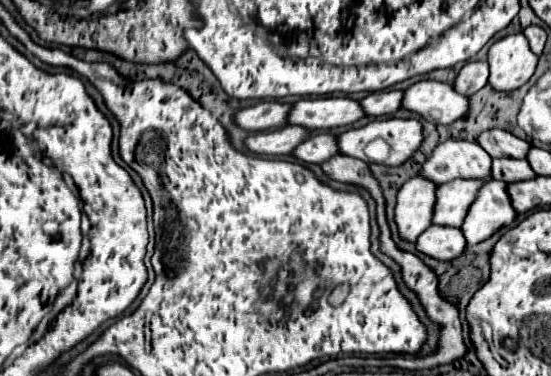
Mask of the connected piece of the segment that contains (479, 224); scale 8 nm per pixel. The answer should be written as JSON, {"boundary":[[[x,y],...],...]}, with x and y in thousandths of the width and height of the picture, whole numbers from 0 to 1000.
{"boundary":[[[889,479],[878,500],[871,500],[868,527],[853,548],[838,617],[849,654],[857,654],[889,633],[900,612],[926,601],[933,580],[936,559],[929,553],[918,489],[907,479]]]}

